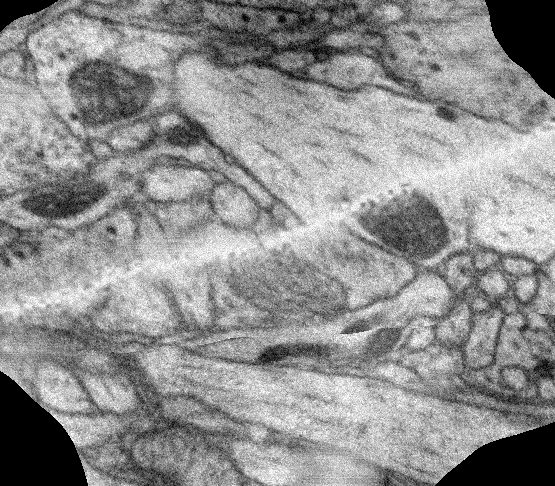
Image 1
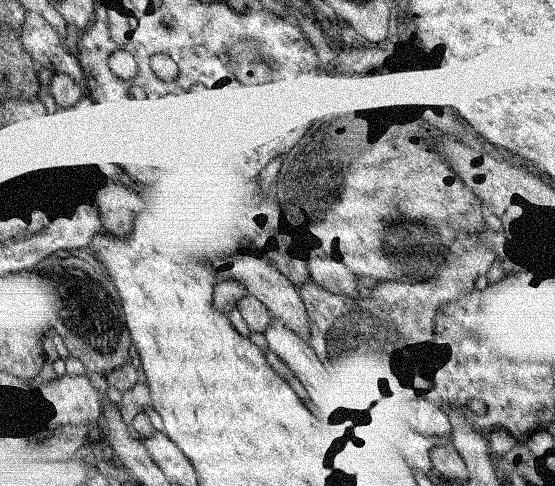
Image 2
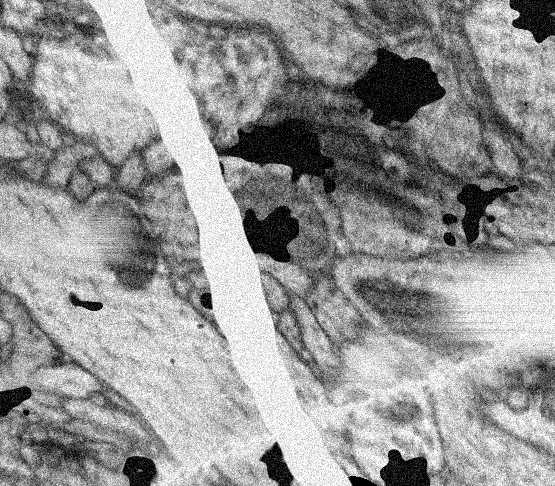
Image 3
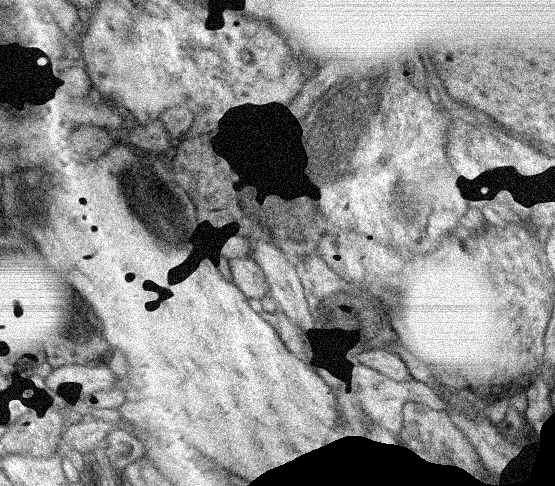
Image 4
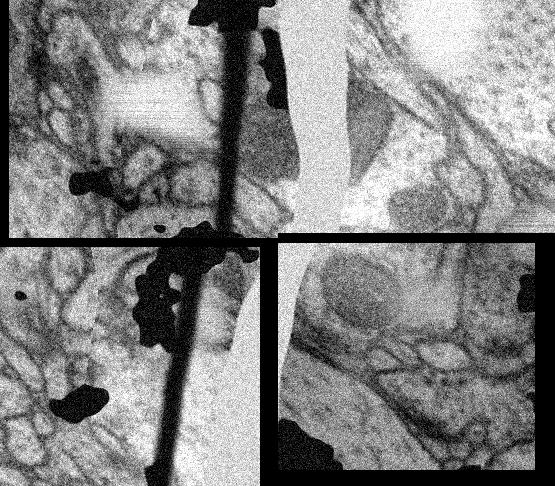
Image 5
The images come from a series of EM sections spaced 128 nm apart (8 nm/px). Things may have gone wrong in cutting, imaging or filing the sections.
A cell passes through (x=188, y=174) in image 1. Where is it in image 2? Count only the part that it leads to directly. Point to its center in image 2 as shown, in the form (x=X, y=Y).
(x=425, y=418)

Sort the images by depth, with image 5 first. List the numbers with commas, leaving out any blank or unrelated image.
5, 2, 4, 3, 1

